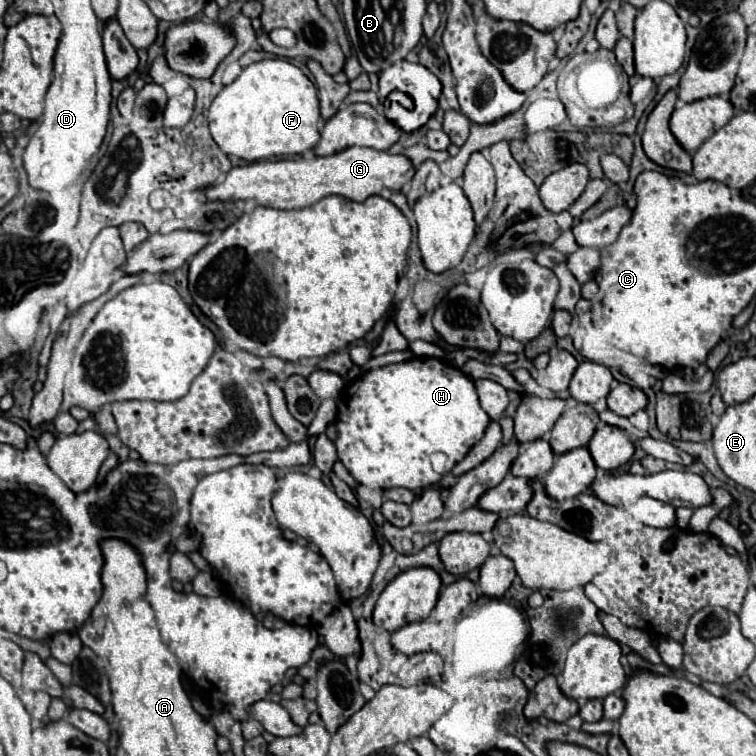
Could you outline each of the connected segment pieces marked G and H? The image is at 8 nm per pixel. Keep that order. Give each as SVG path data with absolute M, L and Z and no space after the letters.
M351 146L331 156L315 156L311 160L261 160L245 166L233 166L225 178L225 182L217 186L205 186L205 200L255 200L259 206L279 208L279 210L295 210L305 208L327 194L339 194L355 202L363 202L365 198L379 194L381 188L401 190L415 174L415 168L409 158L401 154L379 152L371 148Z
M411 358L399 364L387 364L375 370L369 370L351 384L347 384L339 396L337 404L337 454L351 476L357 480L355 489L360 511L364 505L361 501L376 501L377 490L387 488L429 488L437 484L457 462L465 458L465 454L479 442L491 422L485 410L479 406L479 398L475 392L475 382L463 374L459 368L445 364L439 358Z

